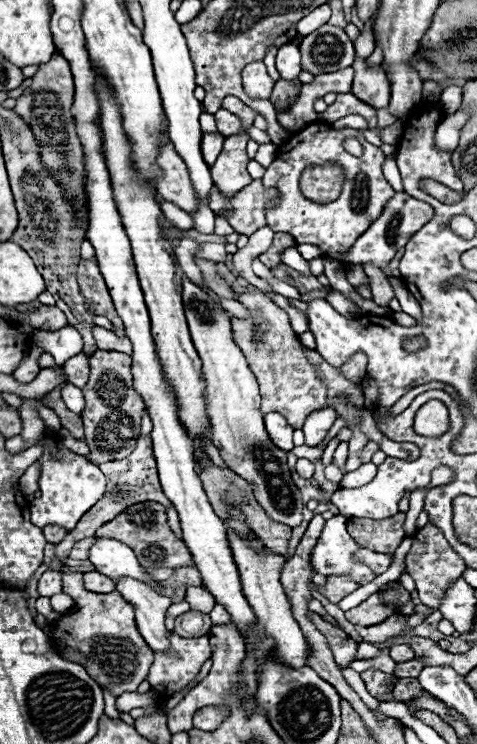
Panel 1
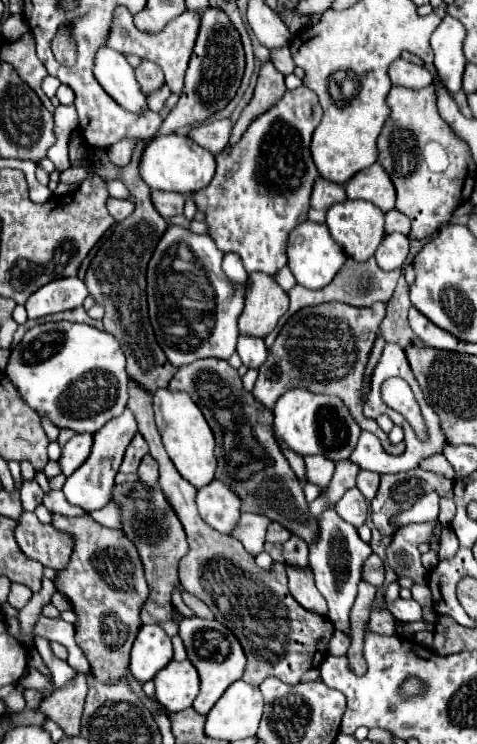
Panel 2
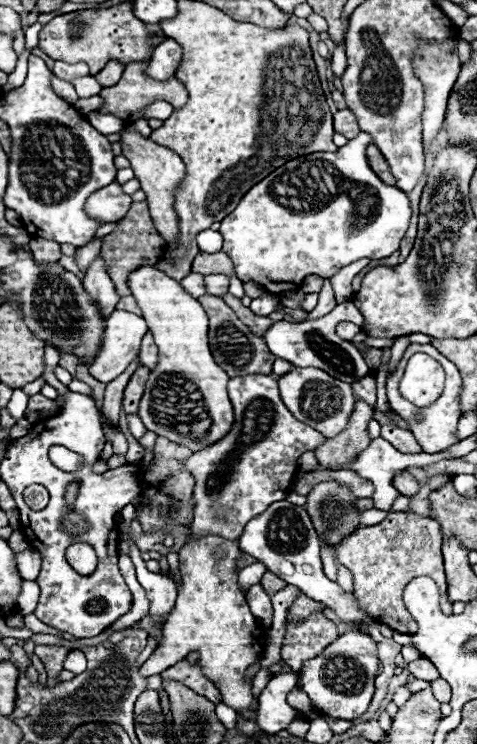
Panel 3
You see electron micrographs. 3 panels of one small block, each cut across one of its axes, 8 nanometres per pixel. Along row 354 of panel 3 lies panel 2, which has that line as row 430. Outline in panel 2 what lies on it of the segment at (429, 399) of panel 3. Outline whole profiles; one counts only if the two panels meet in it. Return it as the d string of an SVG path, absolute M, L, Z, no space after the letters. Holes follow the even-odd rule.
M388 378L382 384L380 394L382 394L382 400L386 402L386 406L400 412L408 420L408 424L412 426L418 440L428 438L428 426L420 414L418 402L416 402L410 386L406 382L402 382L402 378Z

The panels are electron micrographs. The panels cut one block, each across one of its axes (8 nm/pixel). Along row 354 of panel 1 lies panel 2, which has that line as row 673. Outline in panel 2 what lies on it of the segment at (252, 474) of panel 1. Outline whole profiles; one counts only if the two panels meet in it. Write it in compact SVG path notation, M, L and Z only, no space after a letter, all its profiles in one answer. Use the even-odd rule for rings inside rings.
M186 618L186 620L180 622L180 638L184 640L188 660L194 664L194 668L198 670L200 680L202 680L200 694L194 700L192 708L198 714L208 714L210 708L218 702L218 698L228 690L228 686L242 678L244 668L246 668L244 650L238 642L238 638L226 626L222 626L218 620Z

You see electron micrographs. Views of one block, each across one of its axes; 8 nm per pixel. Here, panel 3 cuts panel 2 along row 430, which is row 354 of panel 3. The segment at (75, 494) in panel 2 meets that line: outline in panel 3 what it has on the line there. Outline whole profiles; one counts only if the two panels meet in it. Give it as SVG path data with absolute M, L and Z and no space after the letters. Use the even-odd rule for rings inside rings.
M114 310L106 322L102 348L92 366L88 366L90 374L103 383L109 383L122 374L138 356L140 340L146 332L148 326L142 316L126 310Z

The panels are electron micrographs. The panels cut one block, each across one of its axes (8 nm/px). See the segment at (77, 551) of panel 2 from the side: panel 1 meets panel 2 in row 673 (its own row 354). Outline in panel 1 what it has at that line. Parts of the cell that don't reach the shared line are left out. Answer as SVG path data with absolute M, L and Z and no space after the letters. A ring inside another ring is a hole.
M96 350L90 356L90 370L92 372L90 372L88 384L82 388L86 408L82 410L80 416L84 420L86 442L92 452L88 456L88 460L94 464L102 464L108 460L122 460L136 448L136 440L140 436L144 402L134 392L130 366L132 366L132 358L122 352Z

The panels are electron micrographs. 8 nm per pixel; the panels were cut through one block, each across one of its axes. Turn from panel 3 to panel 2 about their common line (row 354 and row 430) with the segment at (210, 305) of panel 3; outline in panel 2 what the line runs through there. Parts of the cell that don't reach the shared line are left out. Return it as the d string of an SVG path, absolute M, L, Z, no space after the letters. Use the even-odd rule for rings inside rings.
M220 358L196 360L188 366L180 366L168 388L188 392L208 420L216 436L216 480L228 484L242 498L242 512L266 514L308 544L314 542L318 524L308 512L300 480L276 444L272 410L266 410L252 392L244 390L238 370Z

